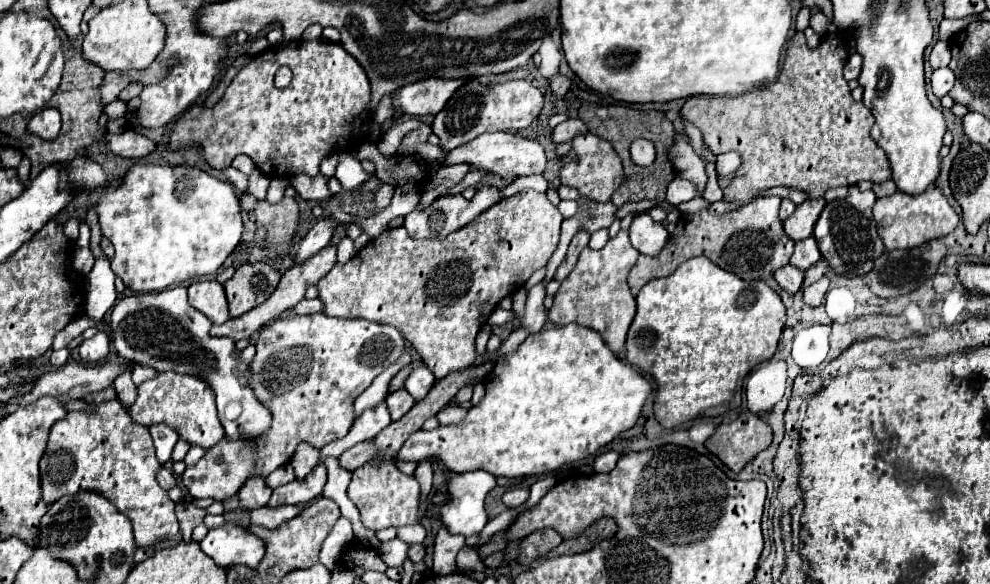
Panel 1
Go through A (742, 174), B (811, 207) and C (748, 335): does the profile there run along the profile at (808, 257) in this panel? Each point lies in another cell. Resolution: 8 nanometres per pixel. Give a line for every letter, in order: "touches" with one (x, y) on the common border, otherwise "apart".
A: apart
B: touches (803, 239)
C: apart

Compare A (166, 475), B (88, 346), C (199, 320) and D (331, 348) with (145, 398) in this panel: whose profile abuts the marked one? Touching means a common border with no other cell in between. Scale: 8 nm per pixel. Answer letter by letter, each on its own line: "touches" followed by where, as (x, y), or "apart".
A: apart
B: apart
C: touches (210, 389)
D: touches (216, 444)

